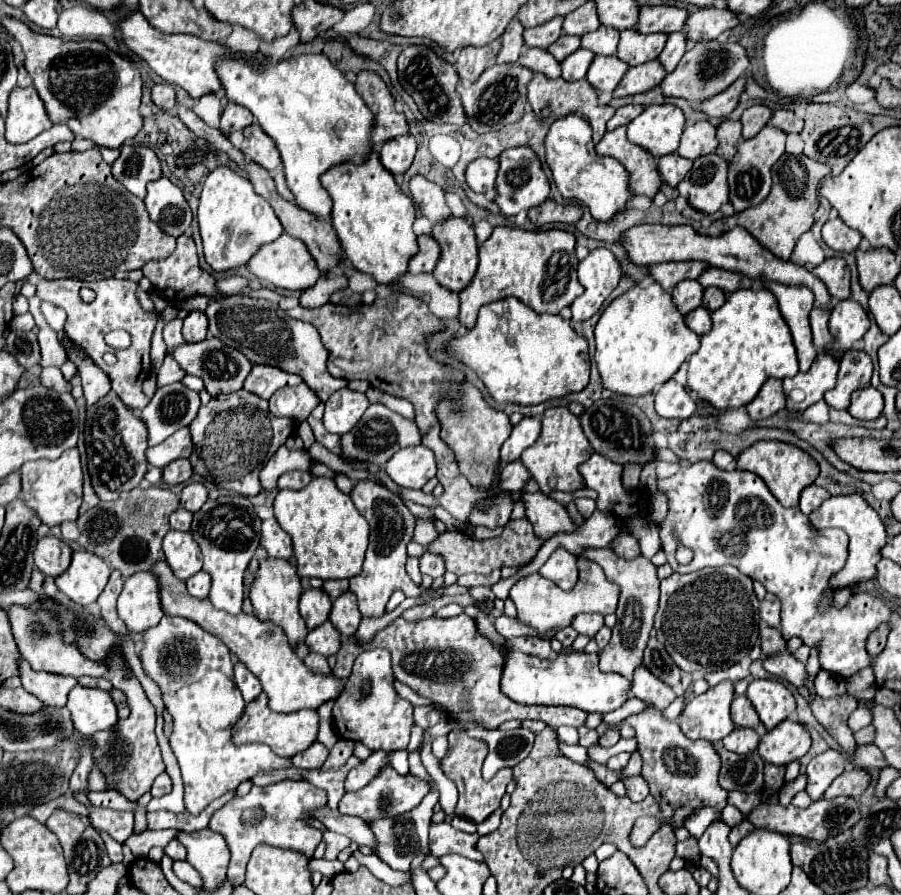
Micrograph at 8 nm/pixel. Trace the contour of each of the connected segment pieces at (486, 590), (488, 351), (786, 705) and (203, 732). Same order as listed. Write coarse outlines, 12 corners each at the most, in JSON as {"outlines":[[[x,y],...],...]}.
{"outlines":[[[471,587],[469,594],[475,601],[496,598],[491,588]],[[516,297],[448,351],[496,401],[588,385],[588,341]],[[754,679],[746,697],[766,731],[796,709],[782,683]],[[164,615],[140,661],[174,719],[184,805],[200,813],[290,765],[232,743],[246,703],[232,653]]]}

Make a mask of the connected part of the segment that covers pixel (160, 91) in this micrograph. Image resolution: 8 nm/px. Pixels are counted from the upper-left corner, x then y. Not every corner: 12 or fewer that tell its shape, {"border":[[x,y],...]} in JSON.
{"border":[[166,83],[152,87],[152,103],[164,111],[176,105],[174,89]]}

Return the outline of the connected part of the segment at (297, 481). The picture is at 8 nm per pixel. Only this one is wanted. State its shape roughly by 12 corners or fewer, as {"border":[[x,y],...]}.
{"border":[[288,471],[278,489],[302,489],[310,483],[308,471]]}

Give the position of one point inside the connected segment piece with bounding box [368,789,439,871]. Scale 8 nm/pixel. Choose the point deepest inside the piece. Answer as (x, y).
(400, 839)

